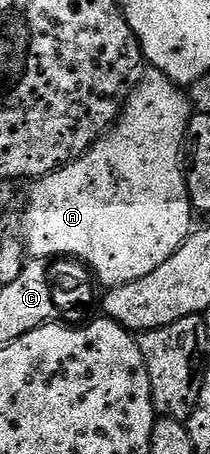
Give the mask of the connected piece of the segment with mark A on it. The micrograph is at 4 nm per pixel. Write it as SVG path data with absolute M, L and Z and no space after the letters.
M149 67L124 104L120 119L73 164L42 176L31 185L24 204L22 243L32 258L75 258L94 273L105 289L146 278L183 246L193 231L194 209L188 197L182 157L194 107L181 85Z

